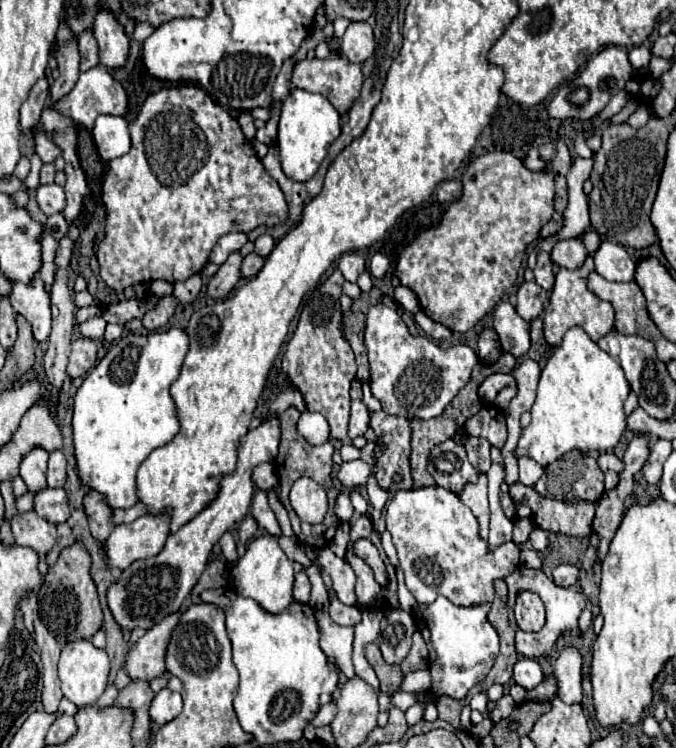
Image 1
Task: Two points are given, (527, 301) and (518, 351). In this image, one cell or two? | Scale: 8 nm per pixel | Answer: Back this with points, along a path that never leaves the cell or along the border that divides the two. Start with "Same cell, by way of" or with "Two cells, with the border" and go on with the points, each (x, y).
Two cells, with the border (514, 303), (518, 315), (520, 315), (520, 317), (522, 317), (524, 321), (529, 322)

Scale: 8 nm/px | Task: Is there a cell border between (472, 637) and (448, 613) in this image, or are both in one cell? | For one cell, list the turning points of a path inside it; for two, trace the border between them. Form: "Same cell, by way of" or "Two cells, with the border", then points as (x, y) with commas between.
Same cell, by way of (457, 629)

